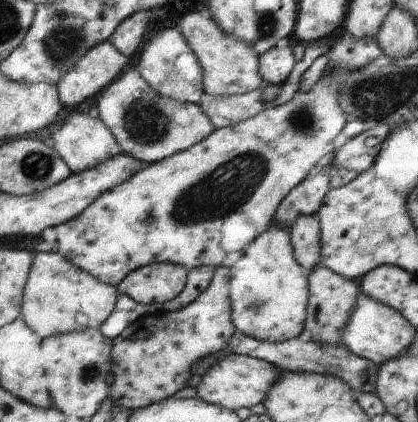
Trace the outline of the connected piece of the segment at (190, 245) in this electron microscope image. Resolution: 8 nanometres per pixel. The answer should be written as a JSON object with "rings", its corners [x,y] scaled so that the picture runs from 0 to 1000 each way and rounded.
{"rings":[[[818,69],[804,78],[794,102],[794,114],[782,128],[787,145],[780,154],[773,182],[749,201],[746,211],[730,216],[730,220],[713,213],[696,239],[663,254],[648,254],[646,249],[632,251],[624,268],[617,268],[610,277],[600,277],[600,282],[577,287],[577,291],[567,291],[567,296],[517,303],[495,329],[469,339],[462,348],[397,372],[376,386],[356,389],[352,396],[342,396],[328,405],[323,415],[313,415],[313,419],[289,434],[289,438],[270,443],[266,453],[242,457],[218,486],[208,486],[208,495],[203,495],[199,505],[189,505],[184,514],[175,514],[175,519],[165,519],[165,524],[132,536],[139,576],[136,597],[175,623],[175,628],[182,628],[187,635],[213,647],[213,652],[227,656],[227,661],[237,661],[237,666],[246,666],[246,671],[270,678],[280,678],[282,671],[316,642],[361,623],[419,623],[443,633],[447,640],[490,630],[557,633],[557,628],[567,623],[567,616],[577,614],[577,604],[586,600],[586,585],[591,585],[596,576],[605,576],[615,557],[624,557],[629,547],[644,543],[644,536],[656,526],[653,514],[667,483],[687,467],[687,460],[703,443],[711,443],[744,405],[778,384],[787,367],[799,363],[797,334],[801,334],[801,325],[816,315],[816,306],[821,306],[825,294],[840,282],[837,275],[816,263],[811,239],[806,239],[811,206],[816,206],[816,197],[811,197],[811,187],[806,187],[806,173],[811,173],[811,168],[830,168],[830,173],[864,168],[883,145],[916,133],[911,114],[902,107],[900,90],[873,88],[873,92],[849,92],[835,76]]]}

